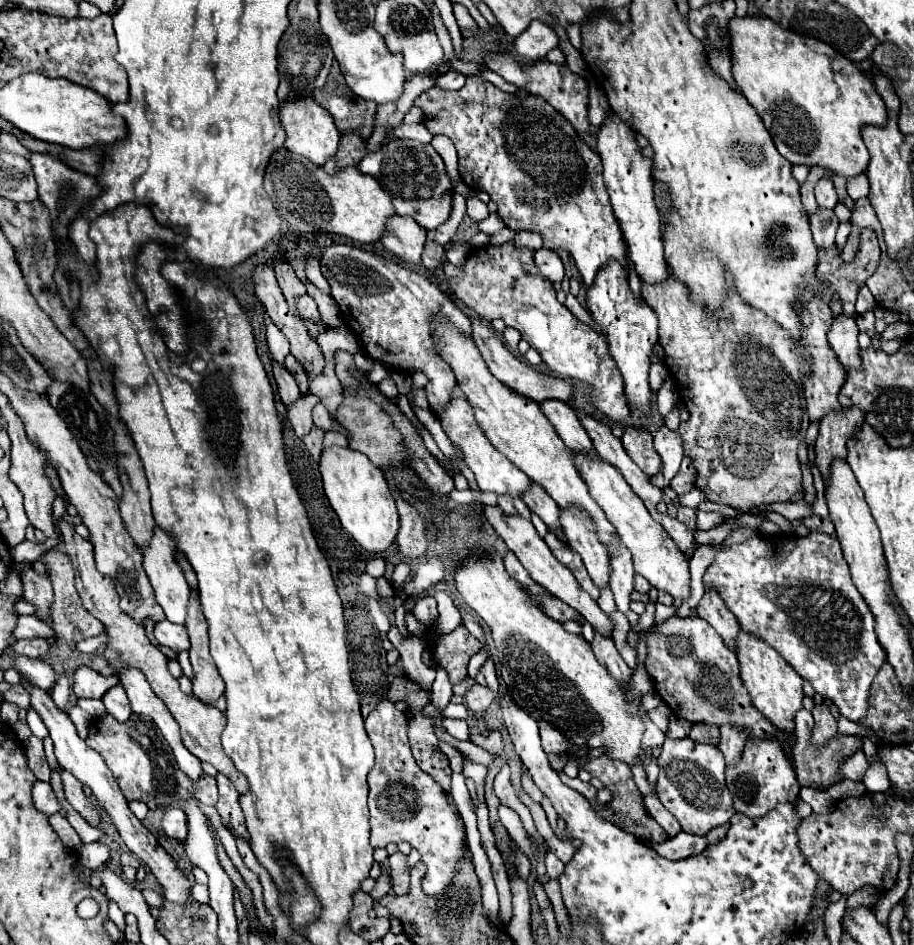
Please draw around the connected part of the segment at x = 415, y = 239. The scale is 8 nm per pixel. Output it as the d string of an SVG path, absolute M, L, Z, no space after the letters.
M394 215L388 223L388 233L382 237L382 245L390 249L396 257L416 267L422 265L422 251L426 241L426 229L422 229L414 219Z

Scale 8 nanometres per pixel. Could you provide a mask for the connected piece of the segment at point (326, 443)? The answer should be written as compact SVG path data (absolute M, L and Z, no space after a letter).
M331 430L324 432L323 447L329 448L333 446L348 447L348 440L343 434Z

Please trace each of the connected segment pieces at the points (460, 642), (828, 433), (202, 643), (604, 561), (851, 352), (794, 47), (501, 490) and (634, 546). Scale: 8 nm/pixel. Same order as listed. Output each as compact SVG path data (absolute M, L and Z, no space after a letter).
M458 625L452 633L442 635L442 639L436 639L430 647L430 653L436 667L442 667L448 673L450 683L458 685L460 681L466 679L464 675L466 675L470 657L480 649L482 649L482 643L474 639L466 631L466 627Z
M842 409L838 413L830 413L820 421L818 441L814 445L816 451L816 467L822 473L822 479L828 481L828 471L832 461L846 461L846 443L854 439L860 423L864 423L864 415L858 409Z
M192 589L186 629L190 635L190 643L192 643L190 645L190 663L194 667L192 691L196 699L210 705L224 693L224 683L208 653L208 629L206 629L206 619L200 611L196 589Z
M572 507L560 511L560 521L568 545L582 557L594 585L598 589L610 585L610 555L608 549L598 541L590 517L584 511Z
M838 315L834 317L832 329L828 331L828 343L836 353L836 359L844 367L844 371L854 371L862 369L860 361L860 347L858 347L858 325L852 317Z
M734 17L730 21L732 33L732 75L742 95L758 111L764 127L770 131L778 153L792 165L822 167L832 175L858 177L866 171L870 155L862 139L864 125L886 125L888 113L882 97L874 85L860 73L860 69L836 53L830 45L814 39L790 33L776 25L768 17Z
M462 397L452 399L446 405L446 409L442 411L442 415L438 415L438 417L442 421L444 431L448 429L450 441L454 441L464 451L466 463L472 469L472 473L476 475L476 483L478 483L480 491L494 493L496 497L502 497L502 495L522 497L530 489L532 481L520 469L516 469L500 451L496 451L494 445L490 445L490 441L482 433L482 427L478 427L478 421L474 419L474 409L470 407L470 403L466 399L462 399Z
M574 453L574 457L576 457L578 471L590 489L592 499L604 509L608 521L616 527L622 543L630 549L636 573L646 577L650 585L656 587L658 591L662 589L670 593L674 599L682 599L682 601L690 599L690 571L684 553L678 551L678 545L674 543L674 539L670 539L666 529L652 519L646 505L630 489L630 485L624 481L620 471L616 471L616 467L612 467L602 459L588 459L582 453Z

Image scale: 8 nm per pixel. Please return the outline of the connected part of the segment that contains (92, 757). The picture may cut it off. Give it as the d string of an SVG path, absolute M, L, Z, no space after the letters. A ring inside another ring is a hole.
M22 681L22 683L24 683L24 685L28 687L28 691L30 691L32 709L38 711L38 715L42 717L44 725L46 725L48 731L50 731L50 737L52 737L52 741L54 741L54 753L56 753L56 759L58 759L60 767L66 769L66 771L70 771L82 785L88 785L88 787L92 789L92 793L94 793L94 797L98 799L100 807L108 813L108 817L110 817L112 823L116 825L116 829L118 829L122 841L128 845L128 849L130 849L144 865L150 867L150 871L152 871L152 873L156 875L156 879L160 881L160 885L164 887L164 897L170 899L170 901L174 901L174 903L184 903L184 901L188 899L188 893L190 893L190 889L192 889L192 883L190 883L188 877L176 867L174 859L166 853L166 849L158 843L158 839L156 839L156 837L144 827L144 823L142 823L140 819L136 819L136 815L130 811L128 801L126 801L126 797L122 795L122 791L120 791L116 779L110 775L110 769L106 767L104 759L102 759L94 749L90 749L90 747L78 737L76 727L74 727L74 723L70 721L70 717L54 705L52 697L50 697L46 691L42 691L42 689L38 689L38 687L32 687L32 685L28 685L26 681Z

